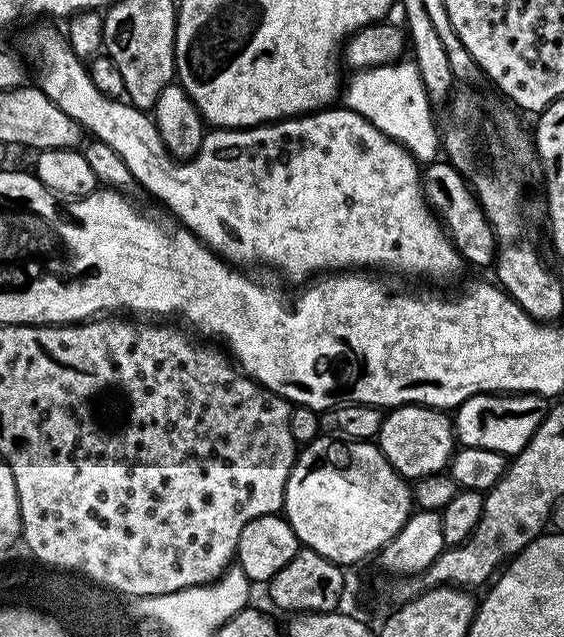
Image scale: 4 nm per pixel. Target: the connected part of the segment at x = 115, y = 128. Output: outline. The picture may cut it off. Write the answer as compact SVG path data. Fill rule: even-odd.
M35 29L27 37L27 45L31 48L31 53L39 57L39 81L38 88L49 98L65 115L69 115L84 130L91 132L90 136L101 143L109 143L117 155L121 155L121 160L125 162L125 167L133 175L135 185L143 188L145 192L152 193L163 205L171 208L171 213L176 222L182 228L195 234L207 248L219 254L224 261L235 267L251 267L247 265L272 265L275 269L280 269L291 281L303 281L314 278L316 275L326 274L328 271L383 271L379 269L392 269L395 273L404 273L407 277L432 277L439 281L442 277L447 277L450 273L455 273L459 268L464 268L465 262L455 249L455 244L447 236L446 229L443 228L438 216L429 208L425 200L425 194L421 184L421 165L416 161L414 155L402 145L391 141L377 127L370 125L361 115L357 115L352 109L346 107L328 107L314 113L276 121L265 125L254 125L252 129L215 129L204 136L200 143L200 149L191 160L176 160L172 157L165 143L162 142L161 135L155 126L154 120L144 110L136 109L134 105L123 99L106 97L93 87L88 66L84 64L78 55L71 50L67 44L66 36L55 29Z

